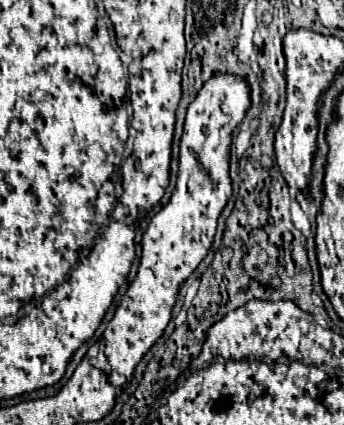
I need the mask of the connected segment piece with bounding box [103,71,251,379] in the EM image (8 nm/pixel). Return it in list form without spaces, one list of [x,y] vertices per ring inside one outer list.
[[[217,71],[203,83],[185,115],[179,153],[179,177],[169,203],[151,219],[143,235],[143,255],[135,281],[123,295],[115,317],[107,323],[105,357],[113,371],[131,379],[141,357],[163,335],[181,283],[197,269],[211,249],[217,219],[231,197],[229,149],[235,127],[243,121],[251,97],[245,77]]]

